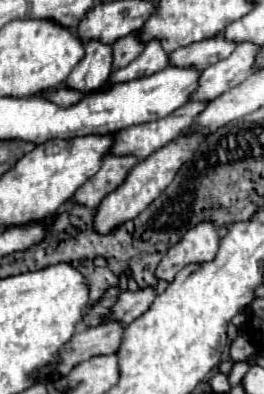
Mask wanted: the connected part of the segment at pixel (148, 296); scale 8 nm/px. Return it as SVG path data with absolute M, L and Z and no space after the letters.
M140 289L140 291L126 291L118 297L118 305L114 305L114 321L122 321L122 327L128 327L136 317L140 317L152 305L156 297L156 289Z

